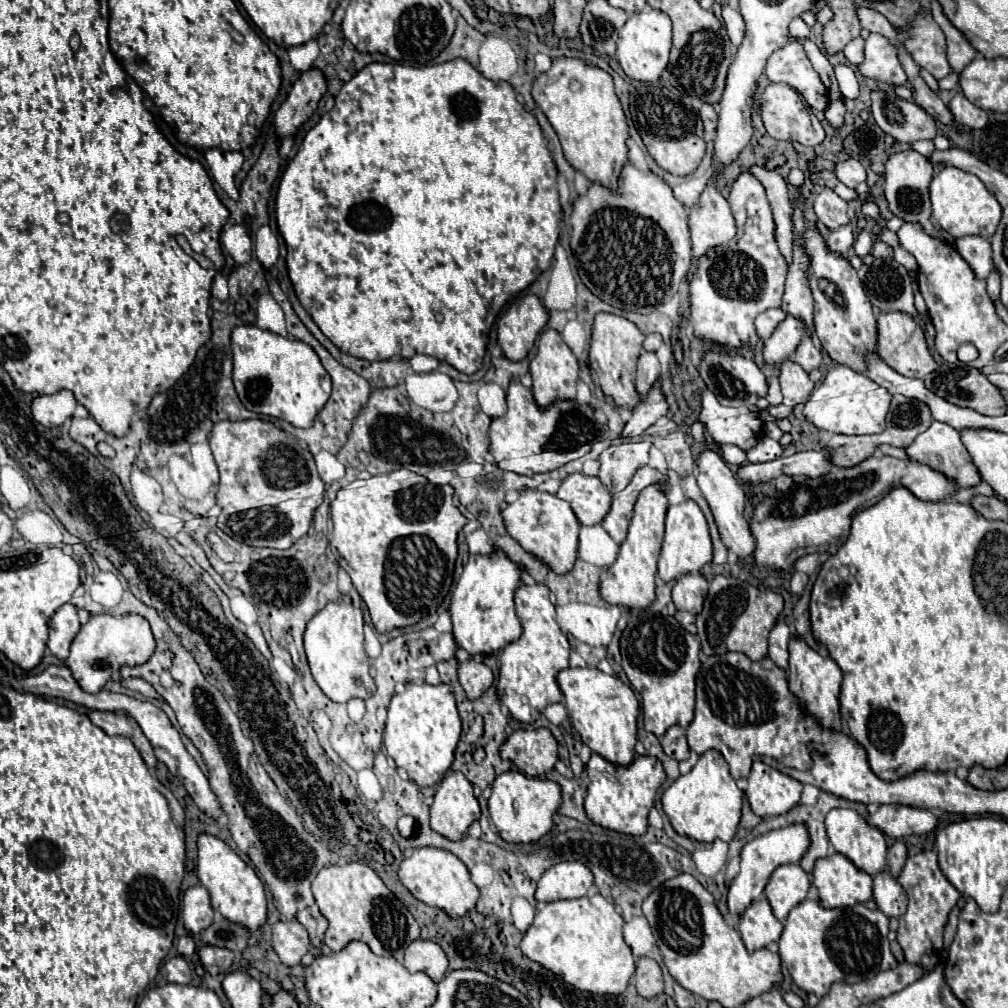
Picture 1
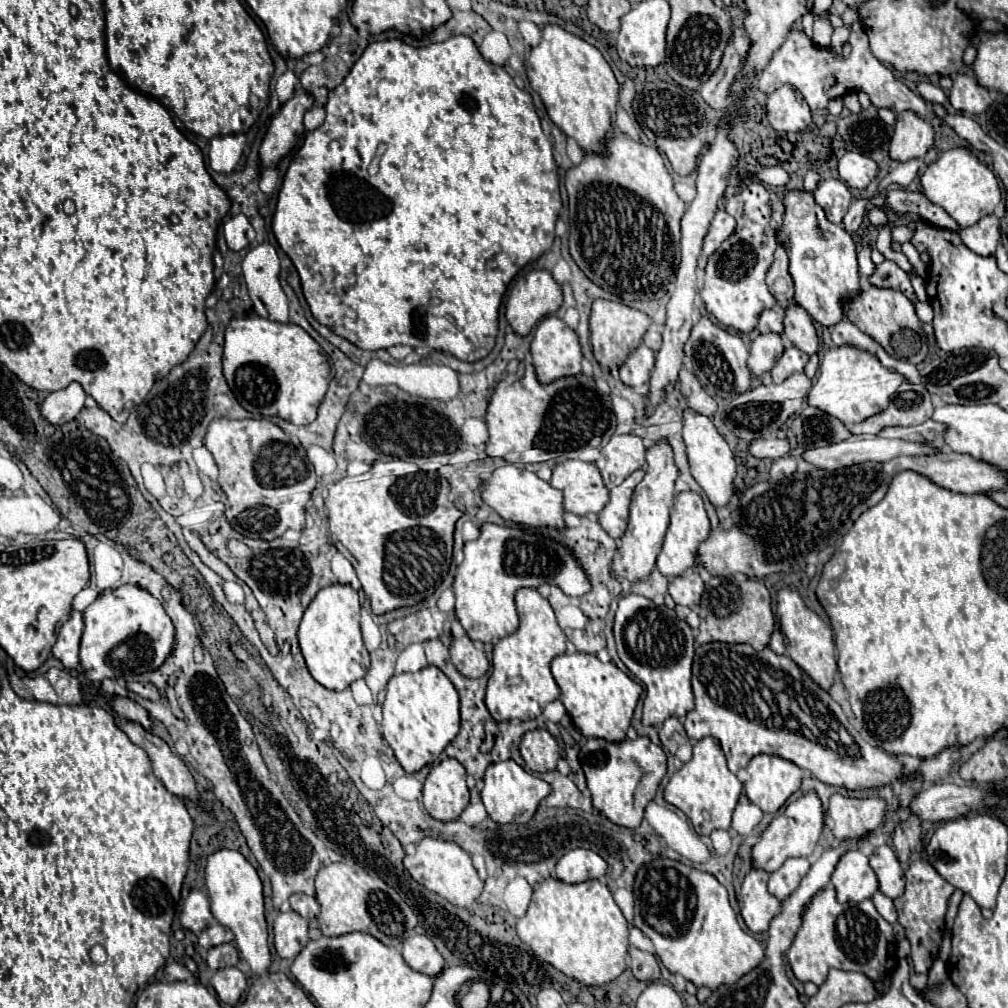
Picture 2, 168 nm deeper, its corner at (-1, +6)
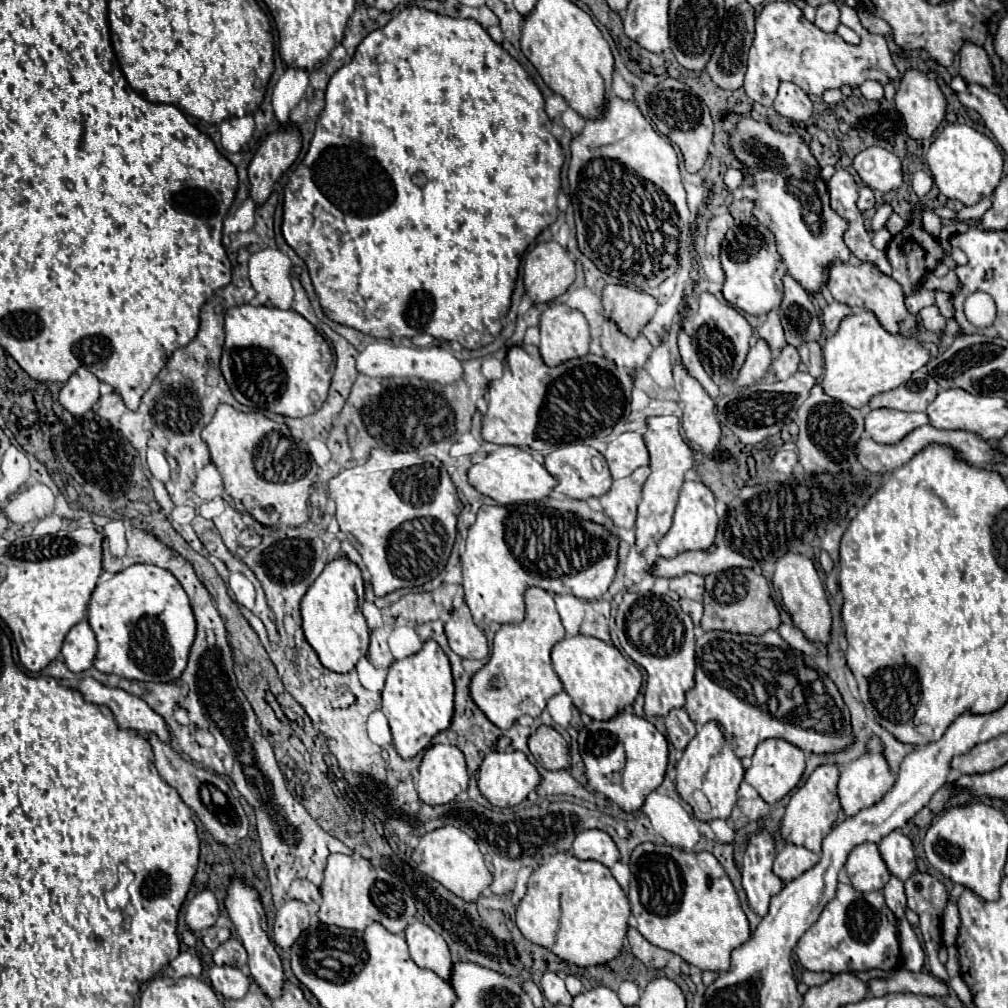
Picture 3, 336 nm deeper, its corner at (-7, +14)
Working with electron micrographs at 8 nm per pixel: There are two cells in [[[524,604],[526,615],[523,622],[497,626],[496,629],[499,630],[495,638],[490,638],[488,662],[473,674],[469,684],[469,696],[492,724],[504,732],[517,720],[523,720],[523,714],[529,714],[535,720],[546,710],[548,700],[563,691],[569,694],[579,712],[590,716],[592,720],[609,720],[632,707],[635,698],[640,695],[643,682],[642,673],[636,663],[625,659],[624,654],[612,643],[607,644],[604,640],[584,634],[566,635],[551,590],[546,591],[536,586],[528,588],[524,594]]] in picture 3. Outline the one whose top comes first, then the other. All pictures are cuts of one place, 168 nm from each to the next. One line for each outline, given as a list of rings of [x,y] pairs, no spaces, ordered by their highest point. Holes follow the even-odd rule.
[[[533,586],[528,588],[524,594],[524,604],[526,606],[526,615],[521,623],[501,624],[497,626],[497,634],[495,638],[490,638],[490,655],[480,670],[477,670],[471,678],[469,684],[469,696],[471,696],[475,706],[485,714],[485,717],[500,728],[503,732],[515,724],[515,722],[523,720],[523,714],[533,716],[533,720],[546,710],[547,702],[564,691],[563,683],[559,680],[559,676],[553,670],[551,662],[551,650],[559,640],[566,635],[561,624],[560,615],[557,613],[554,595],[551,590],[543,590],[542,587]]]
[[[577,634],[565,635],[553,646],[551,653],[553,670],[563,683],[564,692],[569,694],[573,705],[579,712],[590,716],[592,720],[609,720],[619,712],[632,707],[635,698],[640,695],[643,682],[638,665],[625,659],[619,649],[604,640]]]

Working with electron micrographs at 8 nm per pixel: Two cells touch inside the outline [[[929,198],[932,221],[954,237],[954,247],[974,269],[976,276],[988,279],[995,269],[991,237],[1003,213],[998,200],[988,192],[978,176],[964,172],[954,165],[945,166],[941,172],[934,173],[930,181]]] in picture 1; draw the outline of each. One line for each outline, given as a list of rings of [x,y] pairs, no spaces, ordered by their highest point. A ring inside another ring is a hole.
[[[954,165],[945,166],[941,172],[934,173],[930,181],[929,198],[932,221],[954,239],[971,236],[971,234],[979,234],[991,239],[1002,218],[1003,211],[1000,203],[988,192],[982,180]]]
[[[971,234],[955,239],[953,245],[958,254],[974,269],[978,278],[988,279],[995,269],[991,239]]]

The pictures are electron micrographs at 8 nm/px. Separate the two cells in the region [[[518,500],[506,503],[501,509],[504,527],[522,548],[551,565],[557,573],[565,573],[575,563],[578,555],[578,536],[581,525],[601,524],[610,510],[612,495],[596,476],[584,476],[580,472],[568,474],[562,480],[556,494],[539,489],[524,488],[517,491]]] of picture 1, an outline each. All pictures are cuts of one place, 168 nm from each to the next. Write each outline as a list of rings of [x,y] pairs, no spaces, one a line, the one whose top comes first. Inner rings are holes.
[[[580,472],[568,474],[566,478],[562,480],[555,496],[570,503],[574,515],[580,525],[583,526],[601,524],[604,516],[606,516],[606,513],[610,510],[612,500],[612,495],[606,487],[604,487],[602,481],[598,480],[596,476],[584,476],[584,474]]]
[[[524,488],[517,491],[518,500],[506,503],[501,509],[504,527],[522,548],[551,565],[557,573],[565,573],[575,563],[578,555],[578,536],[581,525],[574,515],[570,503],[539,489]]]

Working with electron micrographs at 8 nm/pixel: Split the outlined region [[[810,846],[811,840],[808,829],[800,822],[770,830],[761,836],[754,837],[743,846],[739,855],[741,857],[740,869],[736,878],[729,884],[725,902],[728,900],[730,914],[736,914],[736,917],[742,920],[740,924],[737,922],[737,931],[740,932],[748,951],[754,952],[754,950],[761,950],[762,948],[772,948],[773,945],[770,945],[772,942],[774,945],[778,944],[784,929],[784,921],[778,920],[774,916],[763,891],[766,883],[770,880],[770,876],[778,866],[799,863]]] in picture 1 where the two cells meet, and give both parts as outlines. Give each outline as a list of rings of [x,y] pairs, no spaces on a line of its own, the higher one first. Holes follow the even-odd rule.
[[[800,822],[770,830],[761,836],[751,839],[741,850],[739,855],[741,857],[739,872],[736,878],[729,884],[726,894],[725,902],[728,900],[730,914],[736,914],[736,917],[740,917],[753,900],[764,896],[763,891],[766,883],[770,880],[774,870],[780,865],[799,863],[810,846],[811,840],[808,829]]]
[[[764,896],[753,900],[739,920],[742,922],[737,922],[737,931],[750,952],[772,948],[772,942],[774,945],[778,944],[784,929],[784,921],[774,916],[770,903]]]

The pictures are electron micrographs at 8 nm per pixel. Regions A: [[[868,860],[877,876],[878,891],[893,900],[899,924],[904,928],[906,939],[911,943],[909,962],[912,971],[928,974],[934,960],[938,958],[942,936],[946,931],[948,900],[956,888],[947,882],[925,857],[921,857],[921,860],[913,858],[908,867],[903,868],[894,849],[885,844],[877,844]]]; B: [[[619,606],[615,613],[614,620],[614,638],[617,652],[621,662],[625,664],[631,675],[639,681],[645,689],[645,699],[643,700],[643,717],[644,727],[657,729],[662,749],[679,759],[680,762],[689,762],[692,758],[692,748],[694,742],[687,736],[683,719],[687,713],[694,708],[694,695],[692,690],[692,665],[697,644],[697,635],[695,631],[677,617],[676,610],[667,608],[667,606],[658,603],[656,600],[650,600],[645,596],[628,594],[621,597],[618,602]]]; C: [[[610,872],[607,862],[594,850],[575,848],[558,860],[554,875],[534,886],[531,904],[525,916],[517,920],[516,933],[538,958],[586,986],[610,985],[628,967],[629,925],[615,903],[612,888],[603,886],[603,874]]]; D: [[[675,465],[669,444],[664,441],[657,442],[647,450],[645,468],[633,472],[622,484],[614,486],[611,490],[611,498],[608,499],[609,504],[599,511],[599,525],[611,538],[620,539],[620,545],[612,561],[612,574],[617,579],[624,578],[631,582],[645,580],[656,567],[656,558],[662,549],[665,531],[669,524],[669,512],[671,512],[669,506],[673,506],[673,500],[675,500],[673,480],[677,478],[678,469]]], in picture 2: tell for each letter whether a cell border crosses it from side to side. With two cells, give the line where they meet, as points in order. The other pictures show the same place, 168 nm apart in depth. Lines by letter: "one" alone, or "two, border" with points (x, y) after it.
A: two, border (905, 868), (903, 871), (905, 887), (902, 893), (893, 900)
B: two, border (682, 720), (676, 716), (669, 717), (657, 729)
C: two, border (553, 875), (555, 878), (567, 883), (579, 883), (593, 878), (602, 880)
D: two, border (644, 468), (644, 475), (636, 484), (631, 494), (626, 530), (620, 539)

